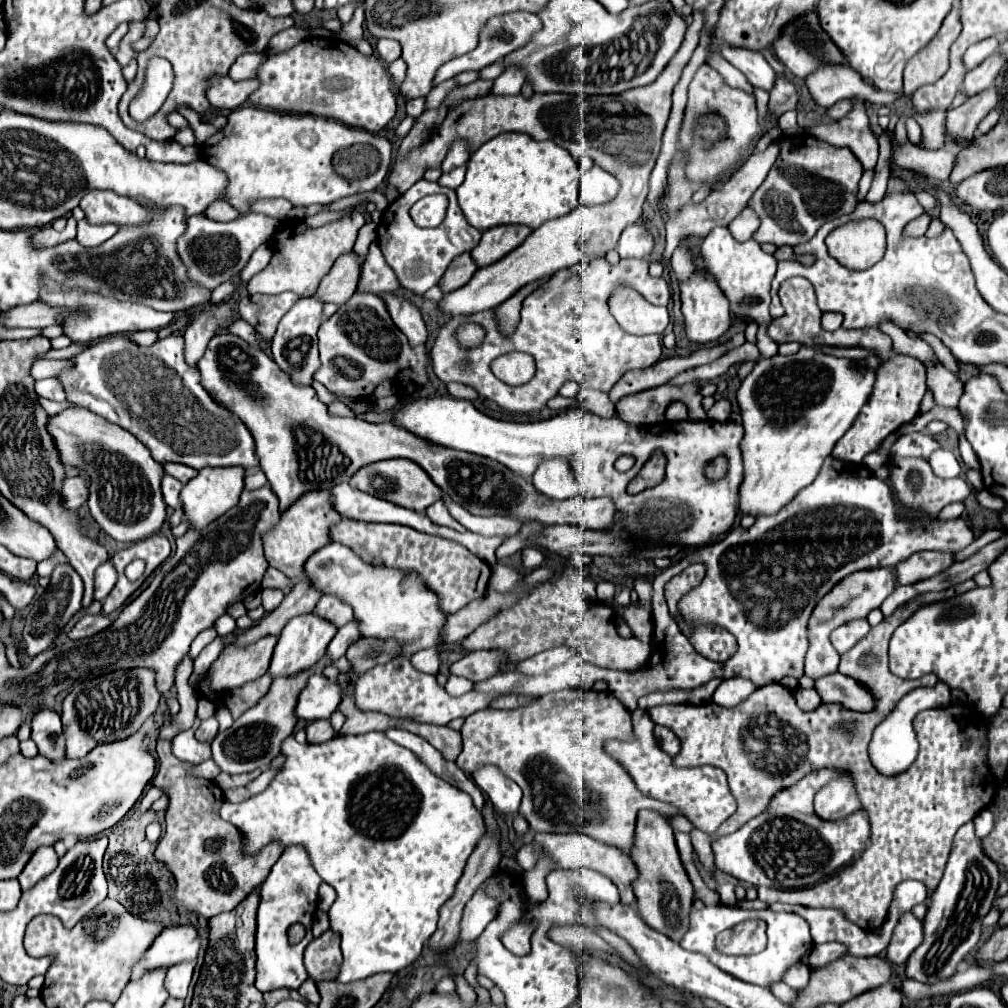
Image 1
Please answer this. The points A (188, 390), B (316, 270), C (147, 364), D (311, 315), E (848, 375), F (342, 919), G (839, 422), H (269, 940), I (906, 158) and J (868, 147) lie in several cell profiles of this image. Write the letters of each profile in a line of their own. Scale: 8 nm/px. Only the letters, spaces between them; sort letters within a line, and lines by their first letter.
A C
B
D
E G
F
H
I
J

